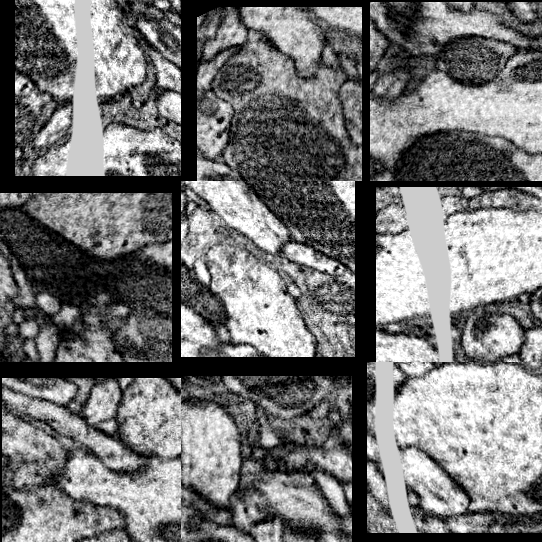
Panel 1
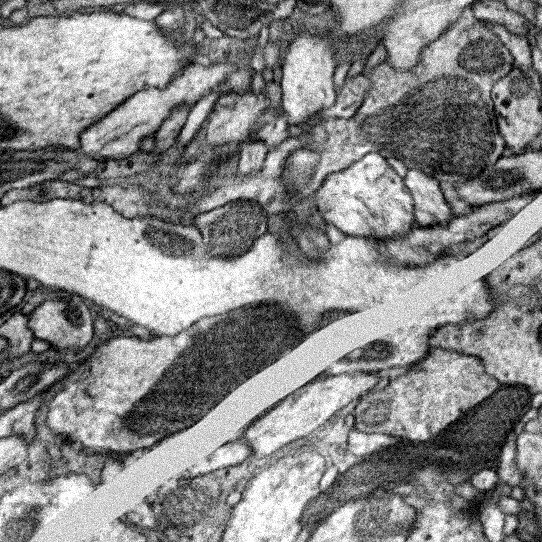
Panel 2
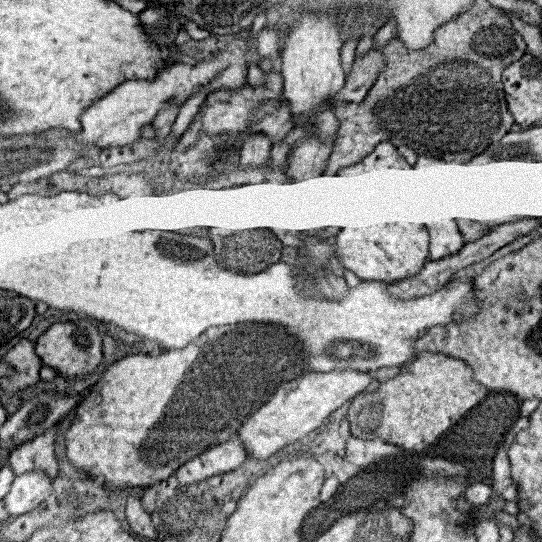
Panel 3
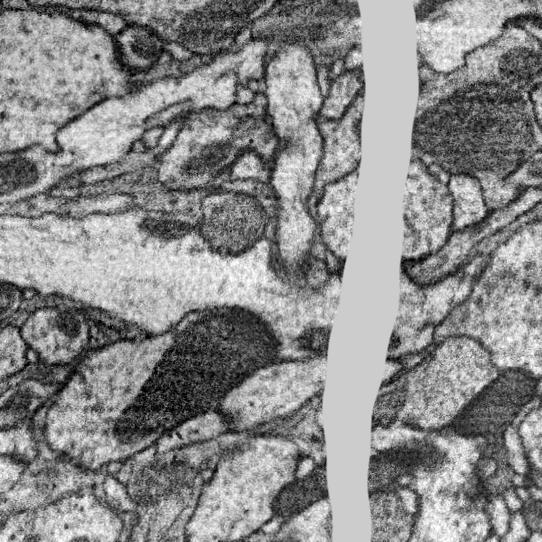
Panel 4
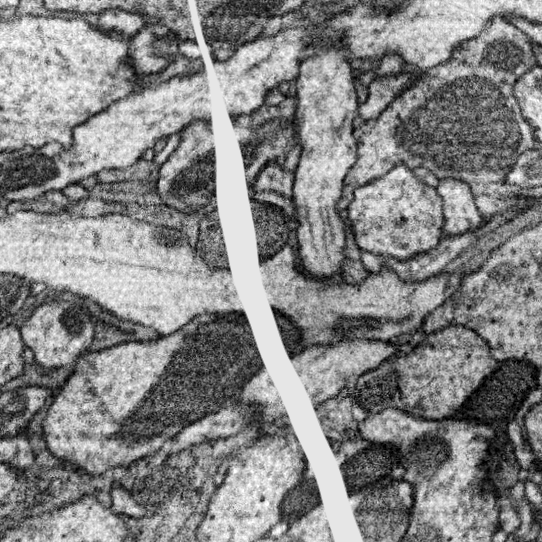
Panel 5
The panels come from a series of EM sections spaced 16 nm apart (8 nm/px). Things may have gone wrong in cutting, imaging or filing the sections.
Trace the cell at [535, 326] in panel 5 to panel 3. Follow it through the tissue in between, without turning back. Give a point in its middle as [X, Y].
[511, 302]

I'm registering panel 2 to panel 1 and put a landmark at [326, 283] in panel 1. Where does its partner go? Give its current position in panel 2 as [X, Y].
[199, 489]

